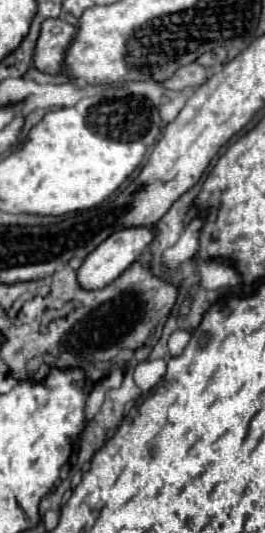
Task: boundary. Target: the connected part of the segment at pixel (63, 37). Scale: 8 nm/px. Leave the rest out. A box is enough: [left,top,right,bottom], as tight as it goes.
[34,18,76,74]

